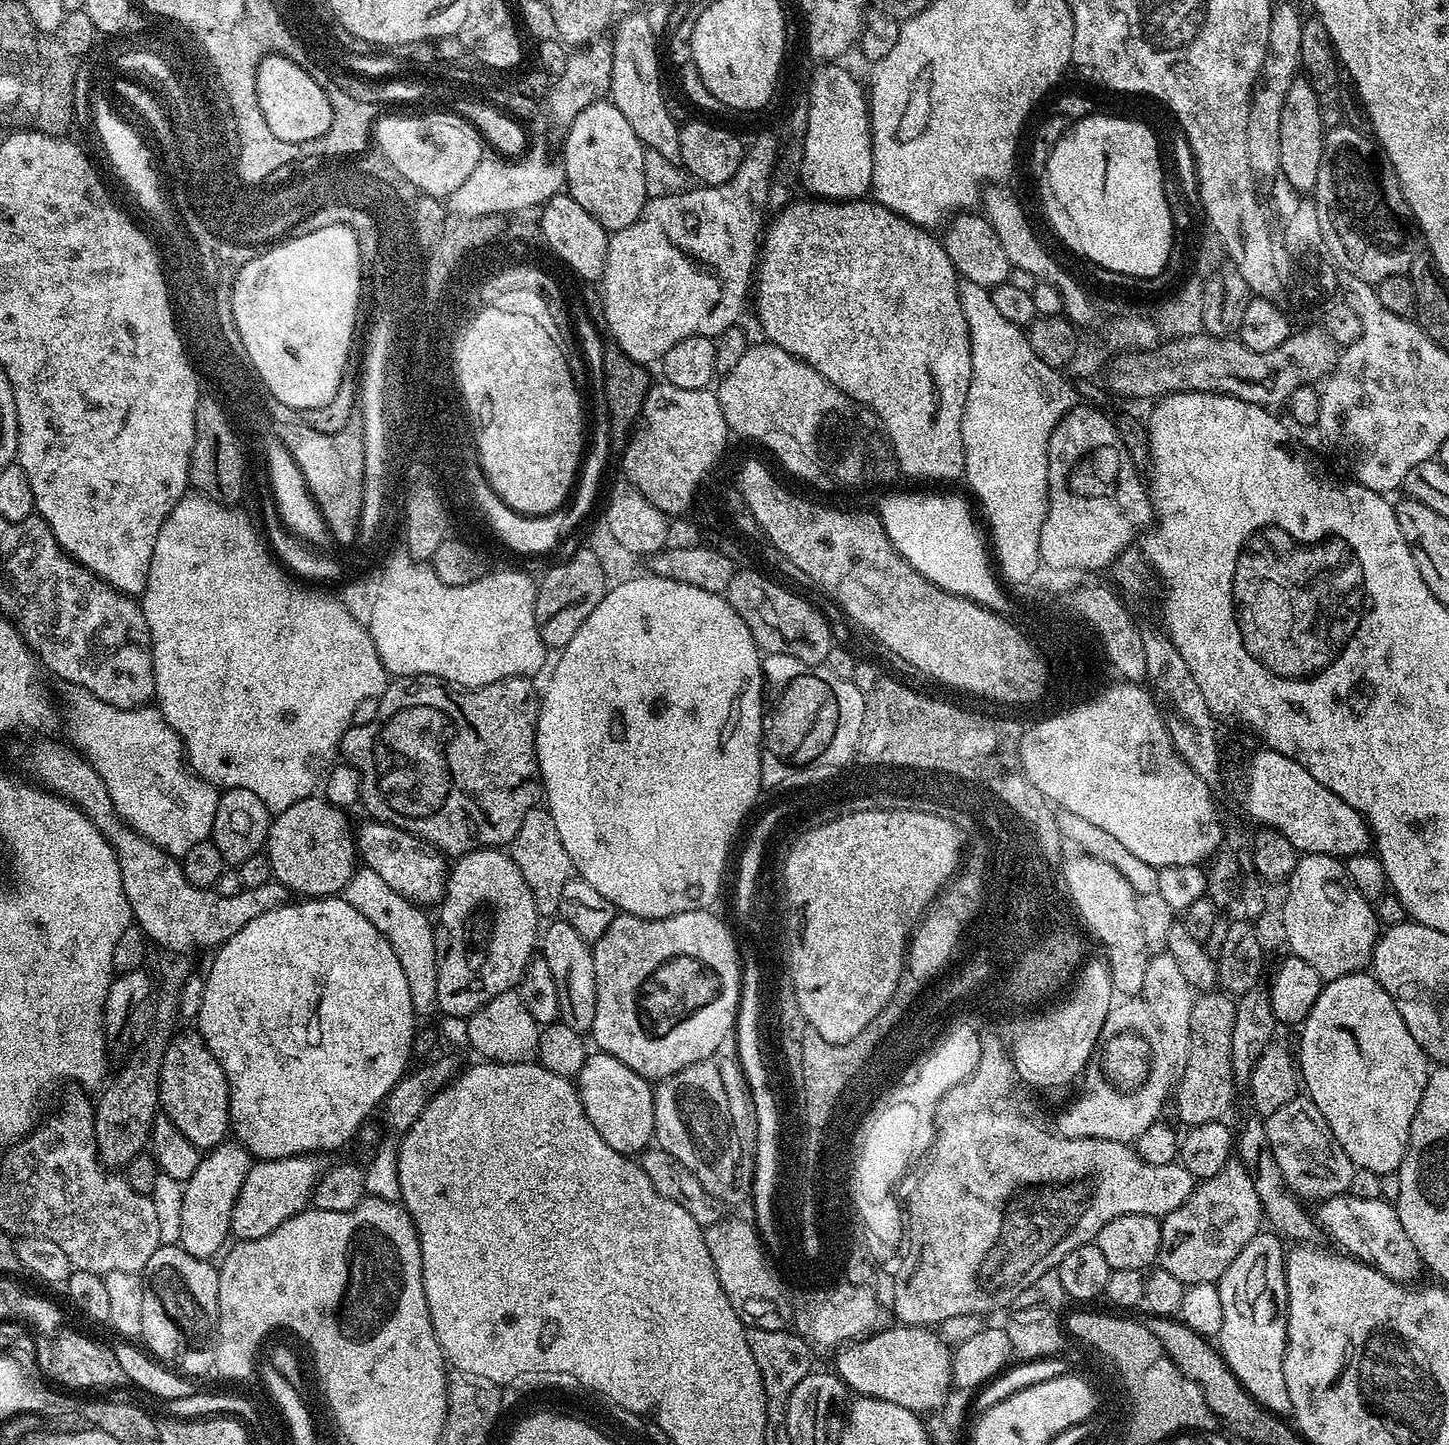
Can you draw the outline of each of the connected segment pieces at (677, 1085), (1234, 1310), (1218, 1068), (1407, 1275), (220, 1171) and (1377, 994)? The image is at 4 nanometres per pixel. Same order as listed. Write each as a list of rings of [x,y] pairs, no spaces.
[[[720,1055],[707,1056],[705,1060],[699,1060],[698,1063],[692,1064],[689,1068],[683,1068],[675,1076],[667,1076],[665,1080],[661,1080],[655,1085],[652,1097],[654,1102],[654,1140],[663,1152],[678,1158],[678,1162],[682,1162],[682,1166],[686,1166],[686,1170],[690,1170],[690,1174],[694,1174],[694,1178],[698,1178],[698,1182],[702,1182],[702,1186],[706,1186],[706,1190],[710,1190],[710,1194],[714,1194],[714,1198],[718,1198],[721,1205],[729,1206],[728,1204],[740,1204],[743,1200],[747,1201],[752,1194],[752,1179],[756,1168],[756,1124],[752,1109],[752,1095],[744,1078],[743,1069],[732,1056],[730,1058]]]
[[[1261,1230],[1228,1266],[1218,1281],[1222,1298],[1222,1330],[1218,1347],[1230,1370],[1257,1402],[1275,1416],[1287,1417],[1292,1410],[1290,1390],[1286,1390],[1284,1355],[1288,1345],[1288,1287],[1284,1273],[1285,1241],[1275,1231]]]
[[[1213,990],[1197,995],[1194,1010],[1190,1010],[1190,1038],[1183,1057],[1184,1073],[1181,1076],[1179,1073],[1174,1088],[1176,1112],[1184,1126],[1224,1120],[1232,1108],[1232,1095],[1238,1092],[1231,1068],[1231,1034],[1236,1006],[1237,1001],[1231,995]]]
[[[1351,1194],[1343,1196],[1331,1196],[1329,1200],[1319,1201],[1318,1207],[1315,1209],[1314,1219],[1319,1227],[1328,1234],[1347,1255],[1368,1264],[1372,1268],[1377,1268],[1382,1274],[1386,1274],[1386,1278],[1397,1280],[1405,1286],[1411,1285],[1422,1273],[1422,1265],[1420,1263],[1420,1255],[1418,1250],[1414,1250],[1414,1242],[1410,1242],[1406,1230],[1402,1230],[1402,1222],[1396,1213],[1395,1203],[1386,1200],[1375,1200],[1374,1198],[1354,1198]]]
[[[239,1142],[218,1144],[201,1155],[198,1170],[194,1170],[190,1179],[183,1181],[179,1245],[186,1250],[186,1254],[194,1254],[194,1258],[211,1261],[212,1255],[216,1251],[219,1253],[229,1243],[234,1202],[238,1202],[238,1194],[253,1163],[252,1153],[247,1152]]]
[[[1352,972],[1337,980],[1327,981],[1320,989],[1318,1002],[1314,1002],[1314,1010],[1310,1010],[1310,1014],[1305,1018],[1299,1032],[1298,1071],[1302,1077],[1303,1087],[1306,1089],[1308,1099],[1314,1102],[1314,1106],[1318,1106],[1318,1110],[1322,1110],[1322,1118],[1326,1118],[1326,1126],[1330,1126],[1330,1130],[1336,1141],[1342,1146],[1342,1150],[1346,1150],[1346,1154],[1357,1168],[1374,1170],[1379,1173],[1397,1171],[1408,1149],[1410,1126],[1414,1122],[1418,1102],[1422,1102],[1422,1090],[1426,1090],[1430,1060],[1418,1046],[1414,1034],[1410,1034],[1410,1030],[1406,1028],[1406,1022],[1402,1022],[1402,1014],[1398,1014],[1398,1006],[1394,1006],[1388,991],[1377,982],[1375,976],[1364,972]]]

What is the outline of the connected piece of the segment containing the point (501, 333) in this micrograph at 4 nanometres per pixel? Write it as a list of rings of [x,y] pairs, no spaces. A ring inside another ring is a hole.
[[[484,312],[468,332],[463,332],[460,348],[454,349],[454,370],[460,372],[462,394],[468,399],[472,419],[475,456],[489,485],[509,507],[526,516],[544,517],[565,507],[577,481],[586,442],[581,389],[566,366],[558,340],[529,319],[504,316],[504,312]]]

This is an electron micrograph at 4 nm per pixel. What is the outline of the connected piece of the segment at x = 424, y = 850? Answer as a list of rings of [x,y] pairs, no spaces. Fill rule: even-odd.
[[[367,822],[354,832],[356,850],[363,867],[369,868],[396,890],[398,894],[419,906],[439,905],[448,886],[449,861],[432,844],[393,824]]]

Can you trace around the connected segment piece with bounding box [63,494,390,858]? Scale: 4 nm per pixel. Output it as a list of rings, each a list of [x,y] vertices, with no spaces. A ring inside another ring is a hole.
[[[186,494],[176,503],[174,510],[170,510],[166,522],[162,522],[162,530],[158,530],[158,542],[154,542],[154,558],[150,558],[150,574],[146,578],[142,607],[148,629],[152,631],[155,699],[160,700],[160,712],[164,715],[165,721],[158,713],[148,712],[149,710],[125,710],[110,706],[94,698],[94,694],[90,694],[90,690],[85,688],[68,686],[63,689],[64,708],[68,711],[68,732],[73,740],[71,743],[83,753],[95,772],[106,782],[106,790],[109,798],[112,799],[112,804],[116,807],[116,813],[140,836],[144,836],[151,844],[177,858],[183,858],[188,850],[211,837],[214,814],[218,810],[220,801],[218,789],[251,790],[252,793],[258,794],[258,798],[264,800],[264,805],[272,814],[290,810],[294,802],[302,802],[307,796],[313,795],[315,788],[312,787],[315,784],[317,787],[318,776],[316,780],[312,763],[323,752],[328,752],[331,748],[333,751],[339,745],[346,730],[351,728],[357,719],[356,711],[367,700],[375,701],[379,698],[390,683],[390,674],[385,670],[370,634],[348,613],[346,605],[337,597],[335,600],[324,592],[311,592],[308,588],[299,588],[295,584],[297,583],[295,579],[284,580],[285,569],[278,566],[273,553],[267,547],[264,549],[260,545],[255,526],[248,521],[247,514],[239,512],[240,510],[236,506],[220,504],[208,496]],[[184,748],[188,751],[188,760],[192,763],[193,770],[201,777],[195,776],[183,764]]]

